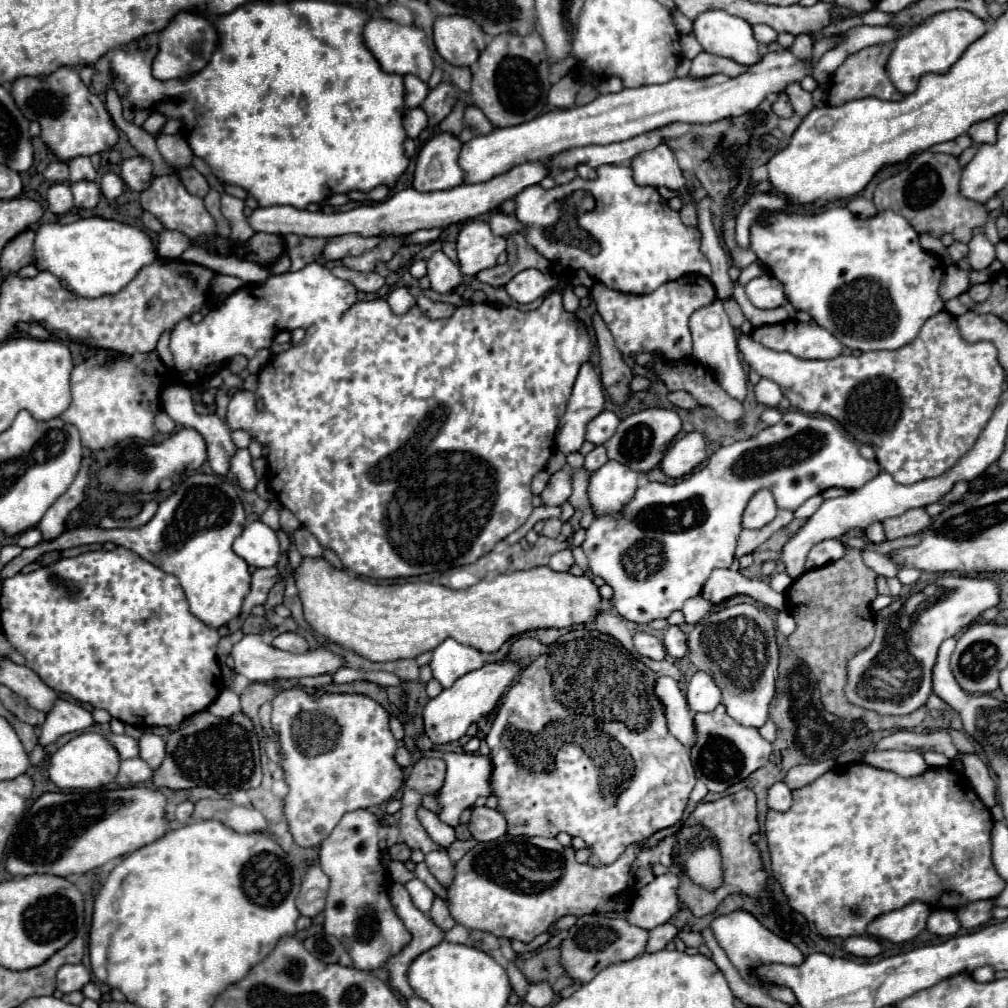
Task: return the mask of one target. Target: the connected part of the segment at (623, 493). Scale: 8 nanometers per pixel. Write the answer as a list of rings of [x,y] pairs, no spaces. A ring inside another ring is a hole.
[[[608,461],[592,473],[588,485],[590,507],[596,517],[618,517],[638,489],[638,473],[622,463]]]

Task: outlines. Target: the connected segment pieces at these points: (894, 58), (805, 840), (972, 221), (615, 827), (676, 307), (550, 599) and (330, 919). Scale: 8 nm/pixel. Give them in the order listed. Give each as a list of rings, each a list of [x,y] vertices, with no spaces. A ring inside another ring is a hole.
[[[956,9],[956,11],[940,11],[936,15],[932,15],[928,21],[924,21],[922,25],[906,31],[904,35],[898,37],[888,63],[886,63],[886,73],[890,77],[890,81],[894,83],[894,87],[908,95],[912,91],[916,91],[918,79],[926,73],[946,73],[952,63],[956,63],[960,59],[960,55],[964,53],[964,49],[974,43],[978,37],[982,37],[986,33],[988,25],[986,21],[982,21],[980,17]]]
[[[848,763],[848,765],[844,765],[844,769],[830,769],[822,777],[818,777],[814,783],[792,791],[792,799],[794,801],[788,811],[780,813],[780,811],[770,809],[768,817],[766,817],[766,839],[768,839],[768,849],[770,849],[772,873],[776,873],[776,881],[780,881],[784,895],[788,897],[788,903],[792,905],[792,909],[796,909],[810,923],[814,923],[816,931],[822,937],[864,935],[866,925],[872,919],[876,919],[882,913],[902,909],[910,901],[924,901],[924,903],[930,903],[930,907],[934,907],[934,909],[956,909],[970,901],[994,899],[1006,887],[1006,881],[994,871],[992,857],[990,857],[990,853],[992,853],[990,851],[990,831],[992,831],[990,811],[976,797],[974,789],[968,785],[966,777],[962,773],[956,773],[952,767],[928,769],[924,775],[906,779],[892,771],[876,769],[868,763]]]
[[[922,151],[916,157],[912,157],[898,175],[882,181],[876,187],[874,205],[878,211],[900,213],[910,221],[910,225],[918,233],[926,233],[932,237],[952,235],[954,241],[968,243],[972,239],[972,229],[982,227],[986,223],[988,211],[984,209],[984,205],[960,197],[958,193],[960,173],[962,167],[958,165],[956,157]]]
[[[578,629],[568,635],[564,641],[556,641],[548,645],[550,653],[540,655],[530,667],[522,671],[522,677],[516,685],[508,689],[508,693],[502,697],[502,705],[498,709],[498,715],[492,723],[490,733],[486,735],[486,743],[490,747],[490,761],[492,761],[492,773],[490,773],[490,787],[492,795],[498,797],[498,811],[504,815],[508,823],[508,835],[512,837],[556,837],[560,831],[568,833],[570,837],[582,837],[586,841],[586,847],[590,849],[590,863],[610,865],[616,861],[628,845],[642,845],[646,839],[650,839],[656,831],[676,825],[682,819],[682,813],[688,805],[688,797],[696,785],[694,767],[690,761],[690,751],[676,741],[676,737],[670,735],[666,727],[666,713],[662,701],[654,693],[656,685],[656,673],[650,671],[642,661],[638,661],[632,653],[628,653],[614,637],[598,633],[598,631],[586,631]]]
[[[684,275],[676,281],[660,285],[650,295],[640,297],[624,295],[620,291],[604,287],[602,283],[596,283],[592,287],[592,299],[624,357],[634,357],[638,353],[660,353],[666,361],[682,361],[692,355],[688,317],[696,309],[702,309],[716,301],[716,289],[704,275]]]
[[[320,557],[302,561],[302,567],[296,573],[296,587],[304,607],[304,619],[318,635],[374,663],[418,657],[420,653],[432,651],[446,637],[452,637],[458,643],[472,645],[482,653],[496,653],[508,639],[518,637],[522,633],[548,627],[572,627],[580,623],[594,623],[602,611],[598,587],[586,575],[574,577],[570,573],[556,573],[550,567],[504,573],[492,581],[478,581],[466,591],[452,591],[436,582],[411,580],[372,585],[362,579],[352,579],[346,571],[336,571]]]
[[[366,809],[346,813],[334,831],[322,841],[318,865],[330,877],[324,907],[324,931],[334,935],[350,953],[354,967],[360,971],[374,971],[394,955],[398,955],[410,941],[406,925],[394,913],[384,885],[390,885],[388,873],[380,863],[380,821]]]

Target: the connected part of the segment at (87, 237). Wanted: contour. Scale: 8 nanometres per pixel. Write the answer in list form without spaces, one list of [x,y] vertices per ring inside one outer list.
[[[102,217],[78,219],[70,225],[42,225],[36,231],[34,253],[34,265],[40,271],[54,273],[80,297],[118,293],[140,269],[144,269],[144,265],[152,265],[158,259],[152,239],[140,227]]]

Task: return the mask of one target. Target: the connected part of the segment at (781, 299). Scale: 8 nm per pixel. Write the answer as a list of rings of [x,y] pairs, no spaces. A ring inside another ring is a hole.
[[[762,275],[752,279],[746,285],[746,295],[750,299],[750,303],[758,309],[776,309],[788,303],[786,293],[782,291],[784,285],[780,285],[780,281],[776,281],[776,277],[772,275]]]

